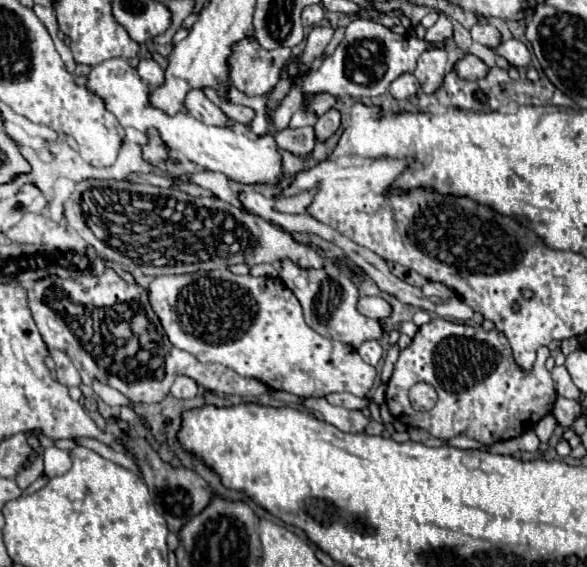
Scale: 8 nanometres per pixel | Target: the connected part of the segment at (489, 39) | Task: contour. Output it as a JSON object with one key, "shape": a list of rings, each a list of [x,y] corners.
{"shape":[[[475,24],[471,28],[471,36],[475,42],[479,42],[487,48],[497,48],[501,44],[501,32],[491,24]]]}

